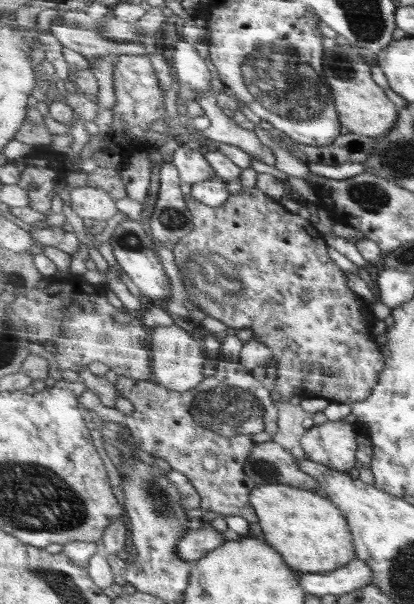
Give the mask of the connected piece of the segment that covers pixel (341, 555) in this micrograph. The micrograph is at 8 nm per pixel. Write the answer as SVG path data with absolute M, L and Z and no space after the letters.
M286 483L258 486L252 496L265 533L264 540L282 552L294 569L302 573L332 572L357 559L357 545L349 519L329 498Z

